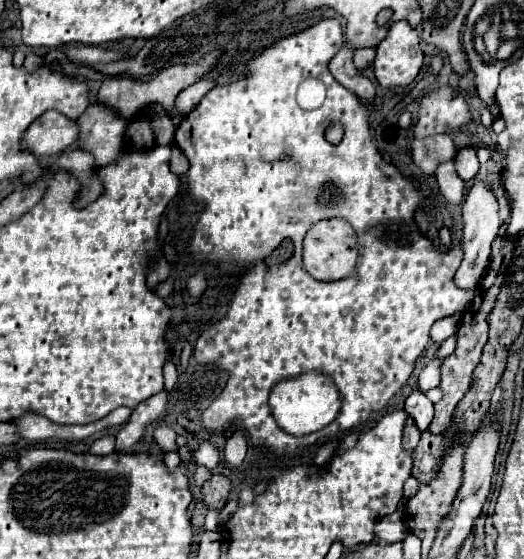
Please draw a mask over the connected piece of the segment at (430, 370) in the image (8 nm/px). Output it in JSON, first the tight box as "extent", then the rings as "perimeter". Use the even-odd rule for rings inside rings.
{"extent":[417,358,443,392],"perimeter":[[[439,358],[429,360],[429,364],[427,364],[427,366],[421,370],[421,374],[419,374],[417,390],[427,392],[427,390],[437,388],[437,386],[441,384],[441,364],[443,364],[443,360],[439,360]]]}

